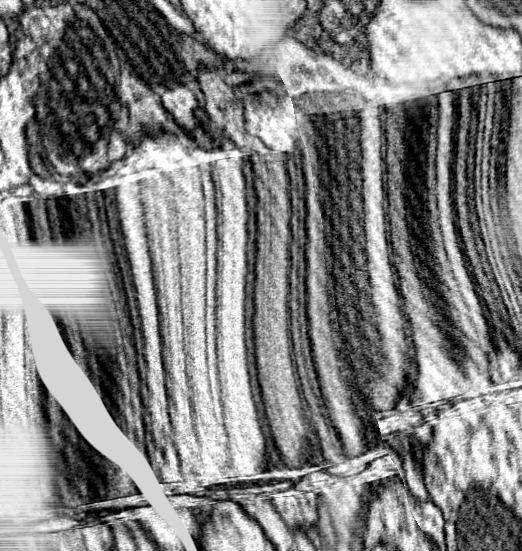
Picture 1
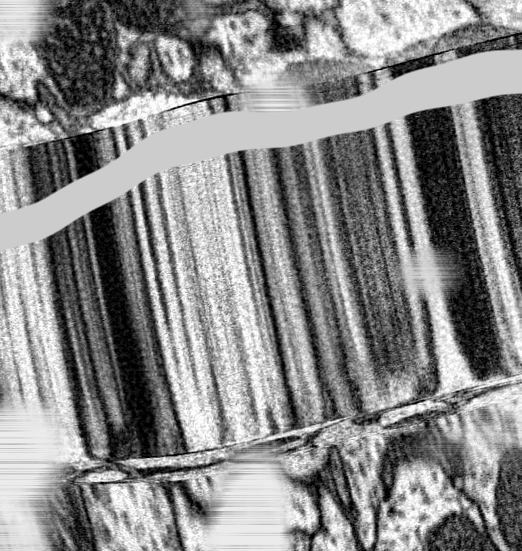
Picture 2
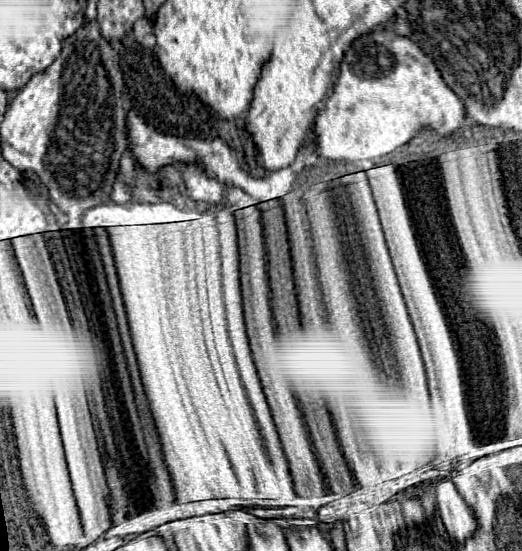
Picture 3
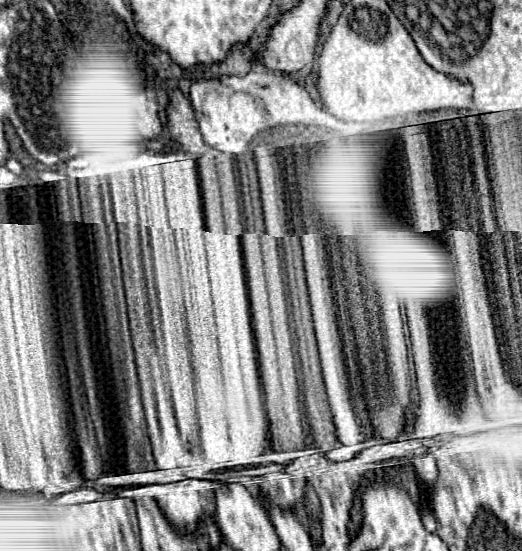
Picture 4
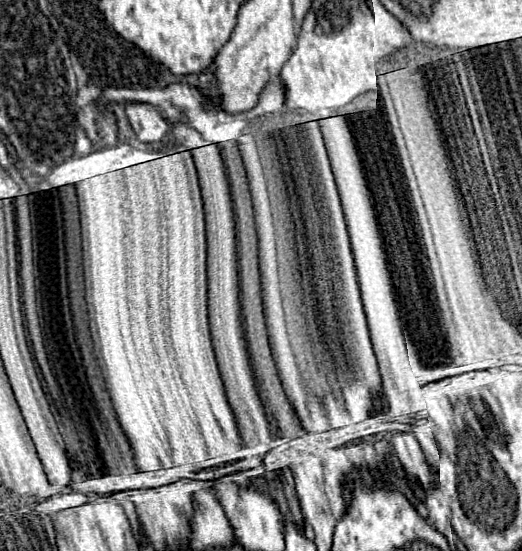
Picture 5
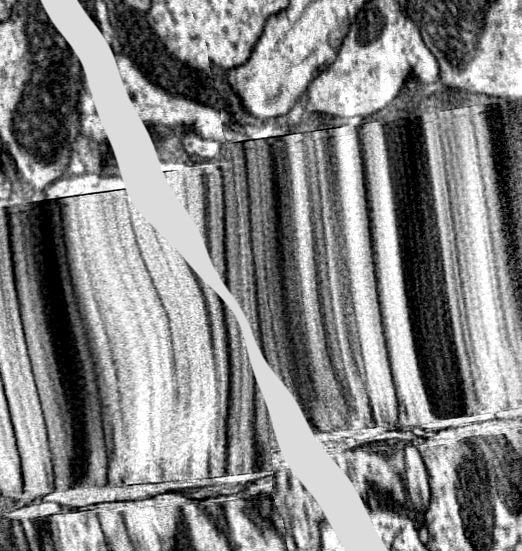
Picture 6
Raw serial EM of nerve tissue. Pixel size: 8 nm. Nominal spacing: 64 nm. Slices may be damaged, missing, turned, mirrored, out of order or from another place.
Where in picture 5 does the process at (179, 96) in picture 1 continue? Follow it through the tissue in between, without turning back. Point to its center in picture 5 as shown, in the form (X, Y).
(148, 123)

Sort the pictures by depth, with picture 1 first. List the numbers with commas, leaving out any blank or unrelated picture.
1, 4, 2, 5, 3, 6

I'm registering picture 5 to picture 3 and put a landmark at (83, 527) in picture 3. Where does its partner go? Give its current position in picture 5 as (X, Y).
(44, 476)

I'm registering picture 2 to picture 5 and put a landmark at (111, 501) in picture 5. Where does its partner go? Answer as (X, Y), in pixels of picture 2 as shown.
(150, 481)

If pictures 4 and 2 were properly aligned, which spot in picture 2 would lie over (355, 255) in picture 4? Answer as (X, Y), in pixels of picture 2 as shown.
(369, 217)

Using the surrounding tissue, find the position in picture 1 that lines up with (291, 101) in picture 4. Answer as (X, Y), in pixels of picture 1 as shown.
(326, 69)

